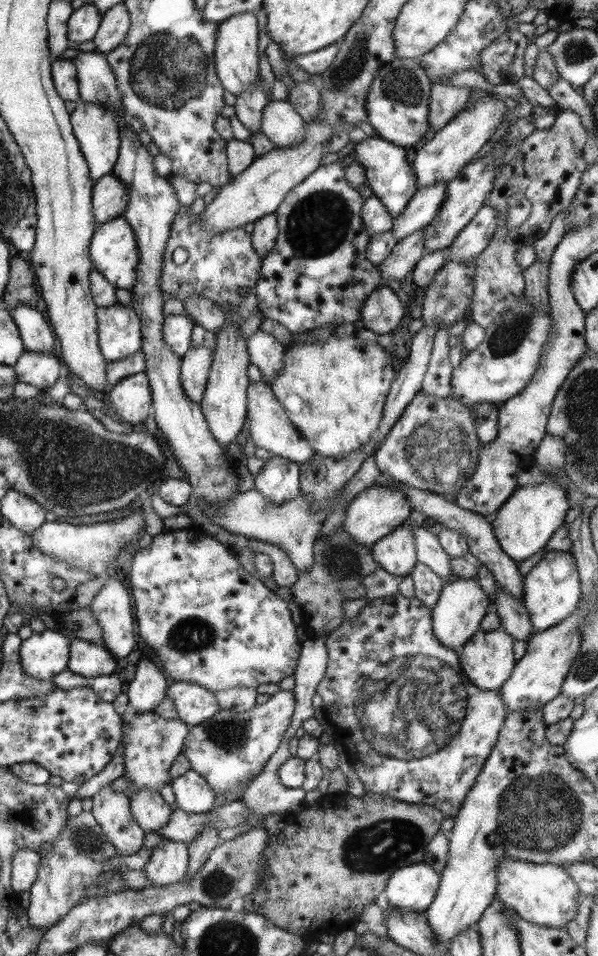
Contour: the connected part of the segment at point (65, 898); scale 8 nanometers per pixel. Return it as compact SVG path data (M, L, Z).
M81 811L76 816L68 816L61 827L57 839L53 839L51 849L39 861L35 883L30 887L30 924L44 932L55 925L83 897L85 888L90 886L102 873L101 864L108 858L117 856L115 847L107 841L101 826L95 821L91 811Z

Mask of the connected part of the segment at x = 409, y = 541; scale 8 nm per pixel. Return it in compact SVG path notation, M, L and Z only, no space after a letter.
M406 521L404 525L397 527L376 541L369 550L378 566L396 579L411 573L411 568L417 563L410 525Z

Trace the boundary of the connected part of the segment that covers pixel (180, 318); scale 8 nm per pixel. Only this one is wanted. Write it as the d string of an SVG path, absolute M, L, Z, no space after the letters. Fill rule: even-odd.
M181 314L164 316L161 335L163 335L165 347L171 349L178 357L183 356L190 347L189 335L193 326L193 321Z

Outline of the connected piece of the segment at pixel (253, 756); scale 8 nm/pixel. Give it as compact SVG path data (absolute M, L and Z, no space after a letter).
M279 689L266 702L250 710L228 714L217 711L211 718L188 729L180 753L188 760L190 769L203 777L217 795L235 789L237 785L245 788L257 773L263 771L269 756L279 746L291 722L293 708L293 689Z

